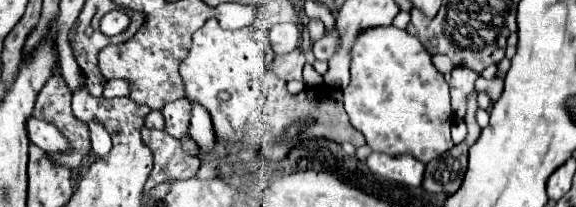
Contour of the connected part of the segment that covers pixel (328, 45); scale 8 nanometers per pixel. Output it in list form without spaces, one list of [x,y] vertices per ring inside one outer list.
[[[333,30],[333,32],[325,32],[325,36],[319,40],[319,42],[315,42],[315,46],[313,46],[313,54],[315,54],[315,58],[317,60],[321,60],[321,58],[327,58],[327,56],[331,56],[333,54],[333,50],[337,48],[337,30]]]

